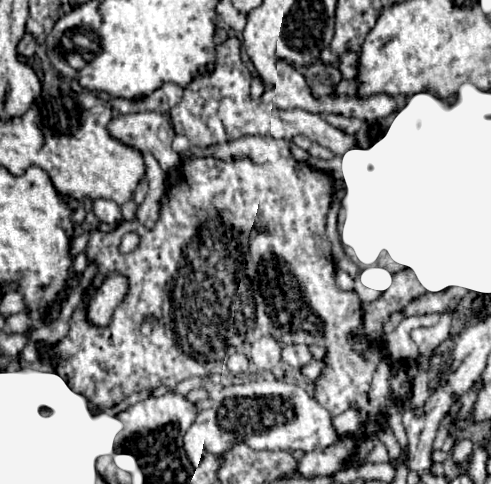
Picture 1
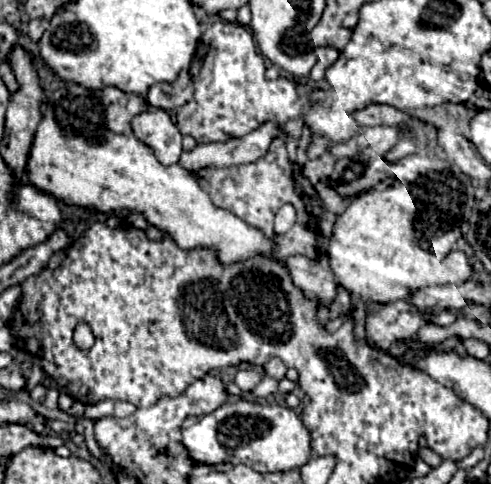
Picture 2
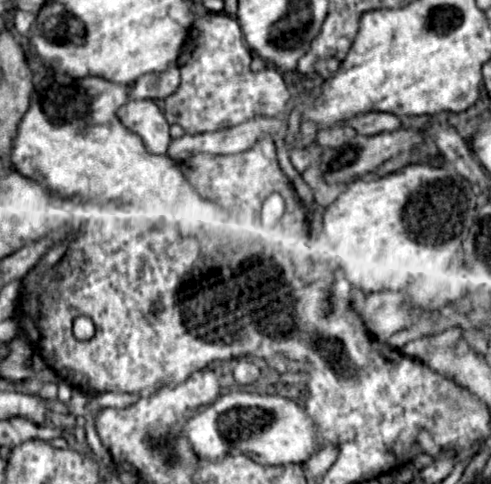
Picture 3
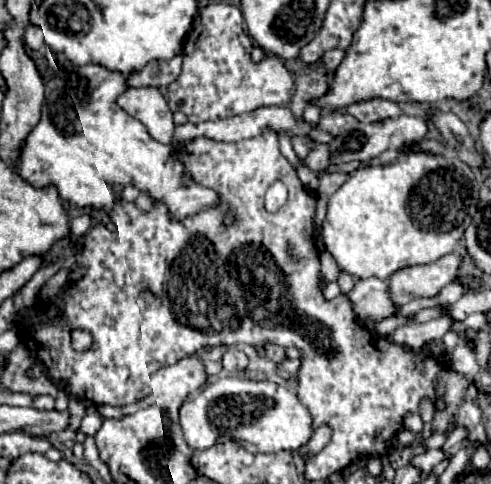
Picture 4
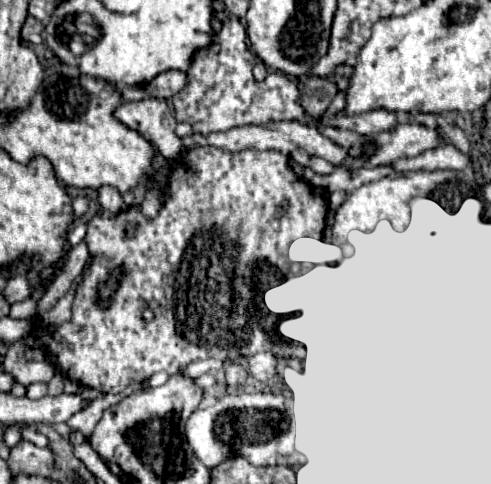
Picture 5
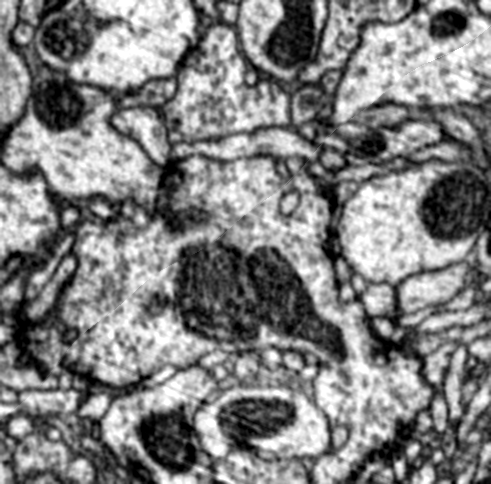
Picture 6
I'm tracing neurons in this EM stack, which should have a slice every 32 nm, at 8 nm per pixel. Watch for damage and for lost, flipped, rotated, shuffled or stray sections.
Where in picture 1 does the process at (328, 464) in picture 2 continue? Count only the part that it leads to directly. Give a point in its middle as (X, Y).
(350, 422)

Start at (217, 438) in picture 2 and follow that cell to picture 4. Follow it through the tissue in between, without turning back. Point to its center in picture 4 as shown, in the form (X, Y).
(262, 416)

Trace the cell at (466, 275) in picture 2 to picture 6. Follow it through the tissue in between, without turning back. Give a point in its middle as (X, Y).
(431, 288)

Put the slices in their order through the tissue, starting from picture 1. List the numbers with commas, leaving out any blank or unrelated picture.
1, 5, 6, 4, 3, 2

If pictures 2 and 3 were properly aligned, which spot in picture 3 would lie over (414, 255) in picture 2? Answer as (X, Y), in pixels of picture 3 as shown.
(401, 246)

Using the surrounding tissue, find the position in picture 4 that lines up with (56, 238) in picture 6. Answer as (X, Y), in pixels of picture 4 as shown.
(69, 244)

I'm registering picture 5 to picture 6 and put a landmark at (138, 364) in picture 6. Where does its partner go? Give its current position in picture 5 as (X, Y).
(129, 371)

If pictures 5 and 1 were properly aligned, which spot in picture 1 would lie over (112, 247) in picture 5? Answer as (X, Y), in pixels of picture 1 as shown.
(109, 261)

